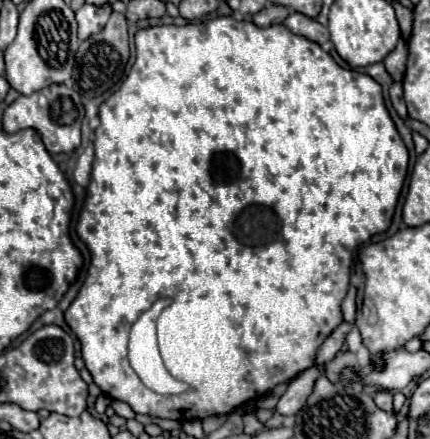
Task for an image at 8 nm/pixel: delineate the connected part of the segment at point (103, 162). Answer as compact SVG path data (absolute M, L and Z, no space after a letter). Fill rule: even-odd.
M219 16L185 26L151 26L137 30L135 48L135 64L131 66L125 82L99 108L101 124L95 130L95 160L91 182L87 186L87 204L83 204L83 212L79 214L81 220L77 222L77 234L91 250L91 266L77 298L65 312L65 322L81 342L81 354L93 382L107 396L127 402L137 414L201 420L211 414L227 414L235 406L271 392L277 384L289 382L313 364L321 342L343 322L341 302L349 288L353 250L357 244L367 242L373 234L387 230L391 224L393 210L407 176L409 154L385 108L381 86L367 74L341 68L317 42L293 34L283 24L259 28L247 20L239 22L233 16ZM227 282L253 282L253 310L229 294ZM157 298L171 298L171 304L159 314L159 348L165 366L169 366L169 372L175 374L175 378L189 384L193 394L207 394L169 396L167 408L163 408L163 396L149 394L149 388L139 380L127 360L129 330Z

